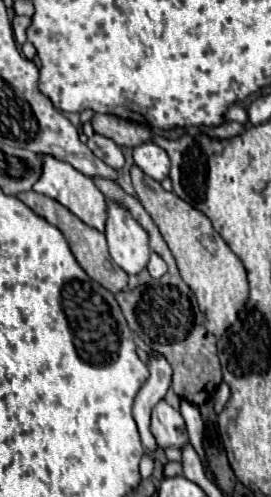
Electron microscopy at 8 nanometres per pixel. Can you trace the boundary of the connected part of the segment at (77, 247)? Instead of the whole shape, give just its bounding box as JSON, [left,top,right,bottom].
[17,192,127,294]

